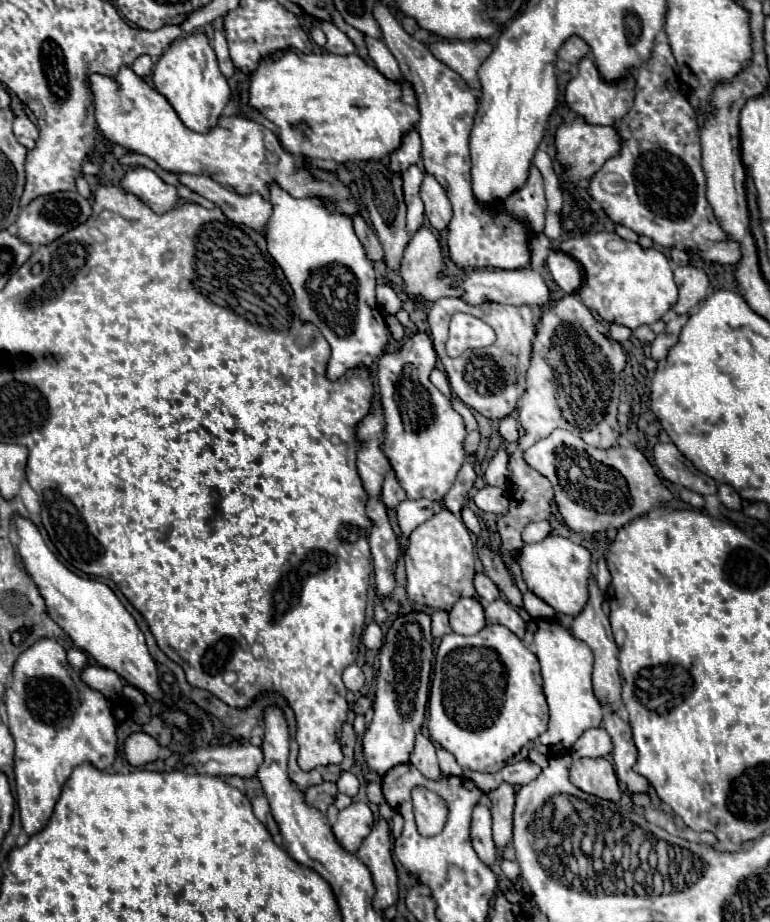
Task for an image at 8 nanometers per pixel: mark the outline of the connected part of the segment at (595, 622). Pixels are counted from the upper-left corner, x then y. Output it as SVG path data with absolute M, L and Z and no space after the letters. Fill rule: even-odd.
M592 576L588 580L588 602L582 608L582 612L578 616L574 616L570 630L578 640L586 642L594 654L594 692L596 692L596 696L604 700L608 710L618 710L618 706L622 704L622 700L620 700L620 676L618 676L618 648L616 648L614 638L612 638L608 616L602 612L602 600L604 600L602 592L598 590L598 584Z

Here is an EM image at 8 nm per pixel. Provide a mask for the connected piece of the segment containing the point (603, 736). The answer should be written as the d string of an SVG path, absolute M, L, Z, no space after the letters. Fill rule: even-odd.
M590 728L586 730L578 742L572 746L570 756L574 760L580 758L606 758L612 752L612 738L604 728Z

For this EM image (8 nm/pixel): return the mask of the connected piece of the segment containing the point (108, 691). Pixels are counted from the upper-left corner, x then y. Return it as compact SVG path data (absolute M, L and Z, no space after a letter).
M86 666L84 672L80 674L82 682L86 686L90 686L92 690L102 692L106 698L112 698L116 694L120 694L122 690L122 680L116 672L108 670L108 668L100 668L100 666Z

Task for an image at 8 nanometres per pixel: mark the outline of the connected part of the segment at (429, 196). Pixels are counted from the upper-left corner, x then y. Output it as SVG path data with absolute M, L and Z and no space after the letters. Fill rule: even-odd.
M426 174L420 196L424 202L424 214L426 214L428 222L432 224L432 228L444 230L448 226L448 222L452 220L452 206L446 196L446 190L436 182L434 176Z

